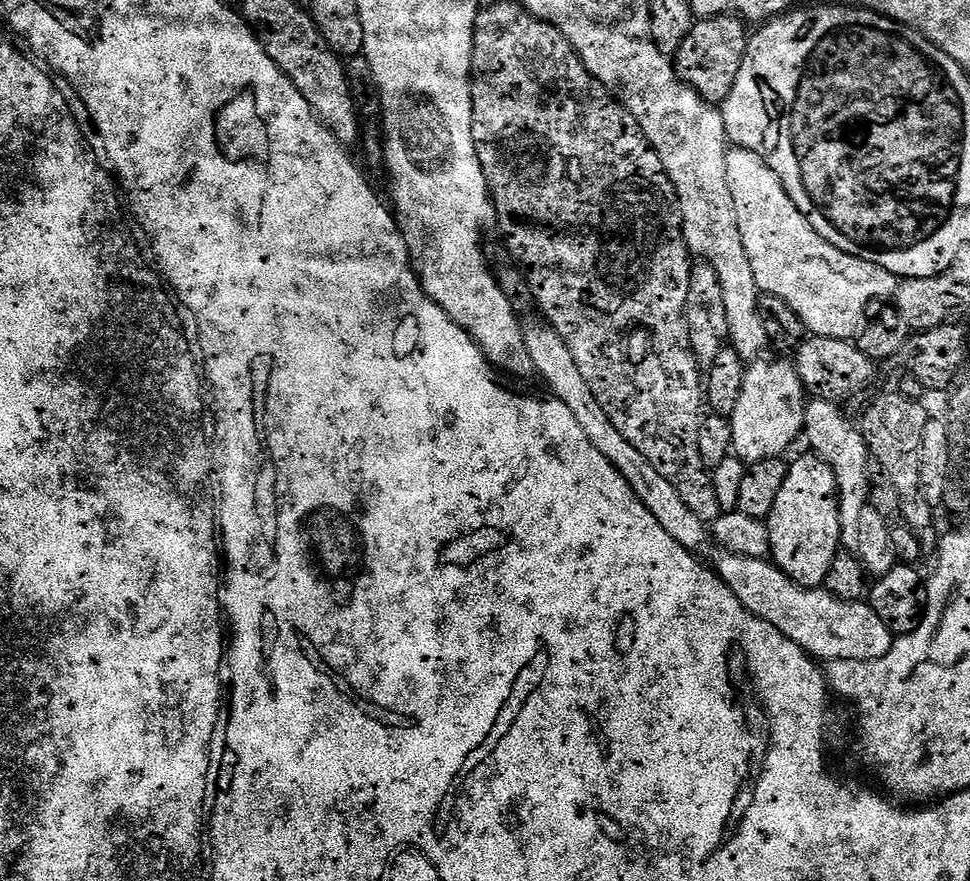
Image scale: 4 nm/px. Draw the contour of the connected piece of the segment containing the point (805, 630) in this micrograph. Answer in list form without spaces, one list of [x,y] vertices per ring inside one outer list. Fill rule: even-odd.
[[[721,551],[714,571],[734,598],[750,614],[774,626],[813,660],[877,660],[892,649],[893,633],[867,602],[841,598],[820,588],[801,588],[775,564],[764,558]]]

